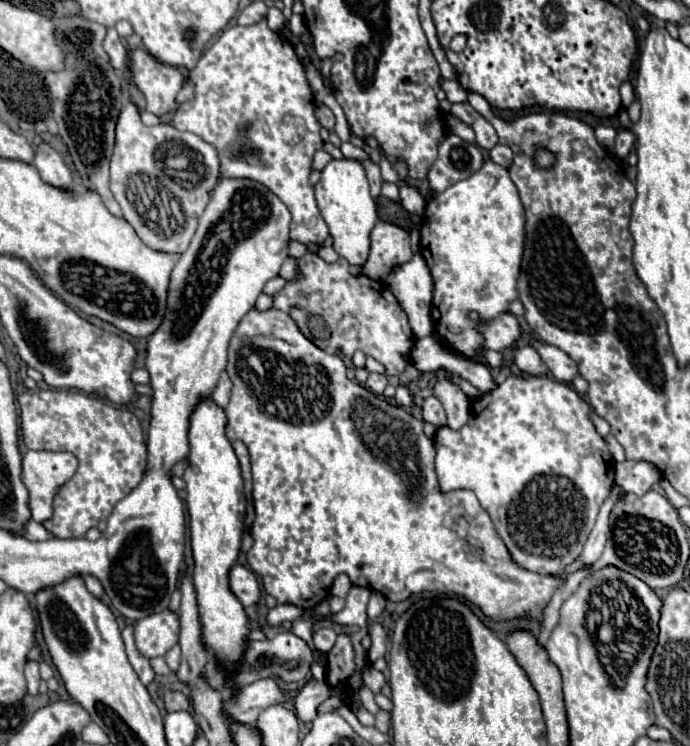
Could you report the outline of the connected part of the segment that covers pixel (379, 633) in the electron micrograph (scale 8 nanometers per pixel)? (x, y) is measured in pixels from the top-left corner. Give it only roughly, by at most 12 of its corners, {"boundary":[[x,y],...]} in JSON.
{"boundary":[[370,624],[372,646],[368,662],[376,662],[386,654],[386,632],[382,624]]}

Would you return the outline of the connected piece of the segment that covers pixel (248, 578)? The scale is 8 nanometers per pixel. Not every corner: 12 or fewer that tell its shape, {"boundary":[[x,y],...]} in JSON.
{"boundary":[[240,564],[230,588],[246,608],[262,596],[256,574]]}

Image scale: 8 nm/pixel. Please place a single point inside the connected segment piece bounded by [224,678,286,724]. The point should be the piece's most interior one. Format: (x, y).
(245, 706)

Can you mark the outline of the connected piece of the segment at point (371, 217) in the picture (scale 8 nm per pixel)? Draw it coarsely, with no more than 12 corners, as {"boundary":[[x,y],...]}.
{"boundary":[[330,160],[314,186],[333,248],[362,266],[376,202],[356,160]]}

